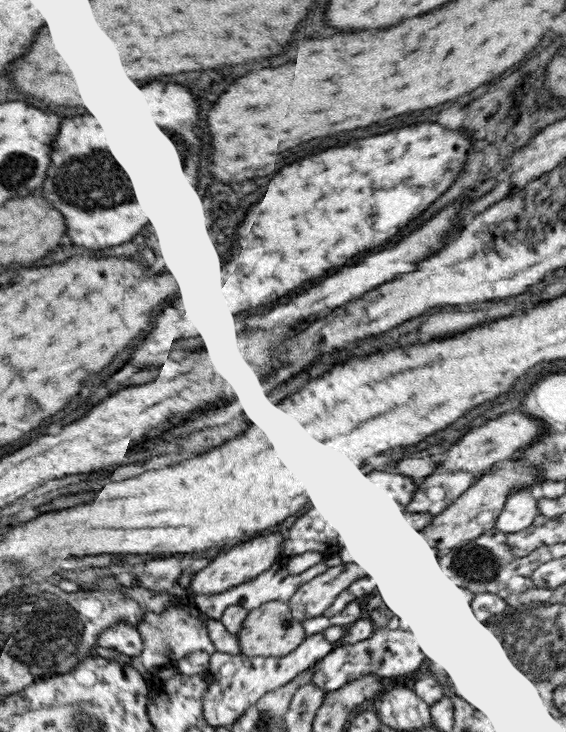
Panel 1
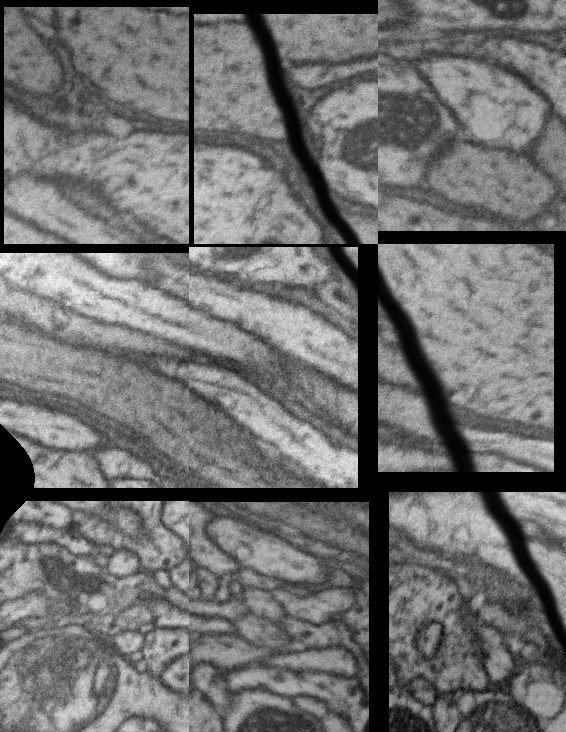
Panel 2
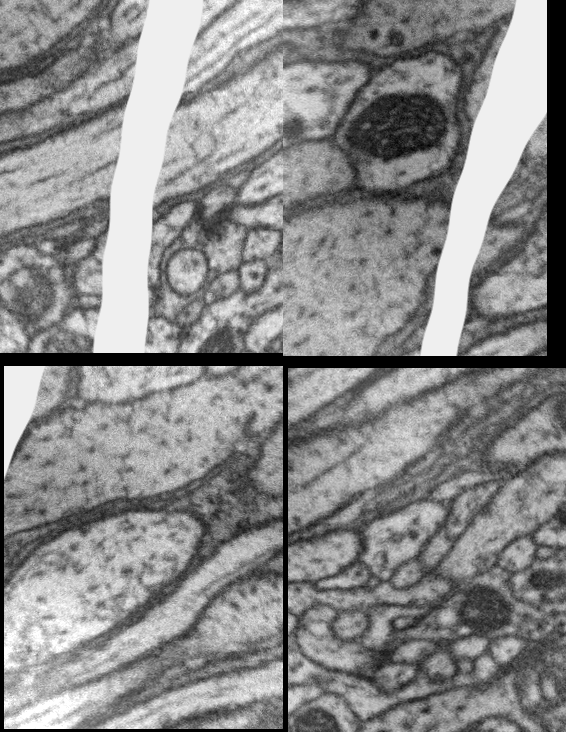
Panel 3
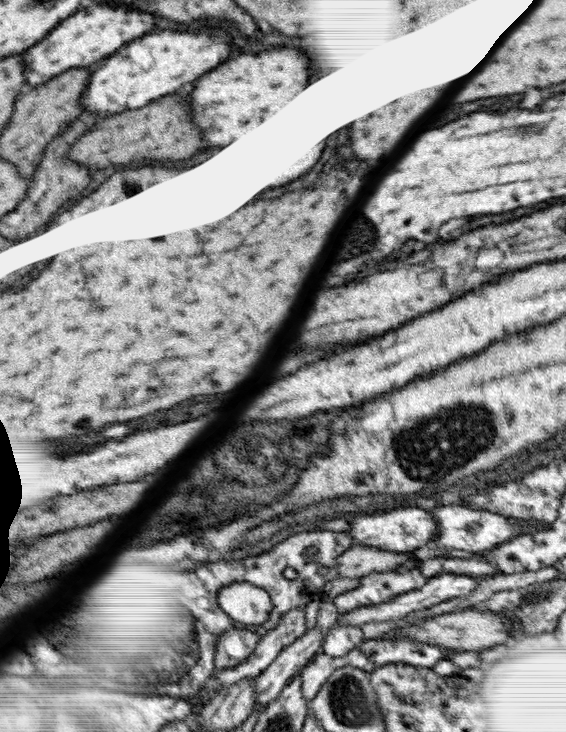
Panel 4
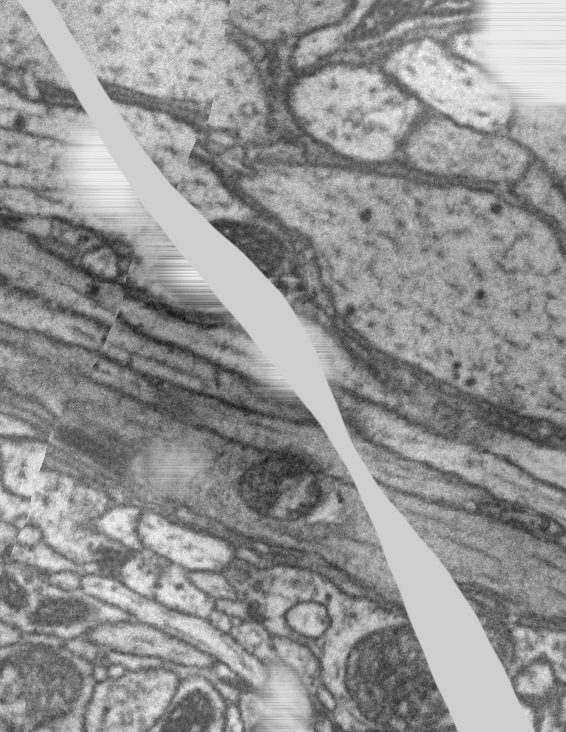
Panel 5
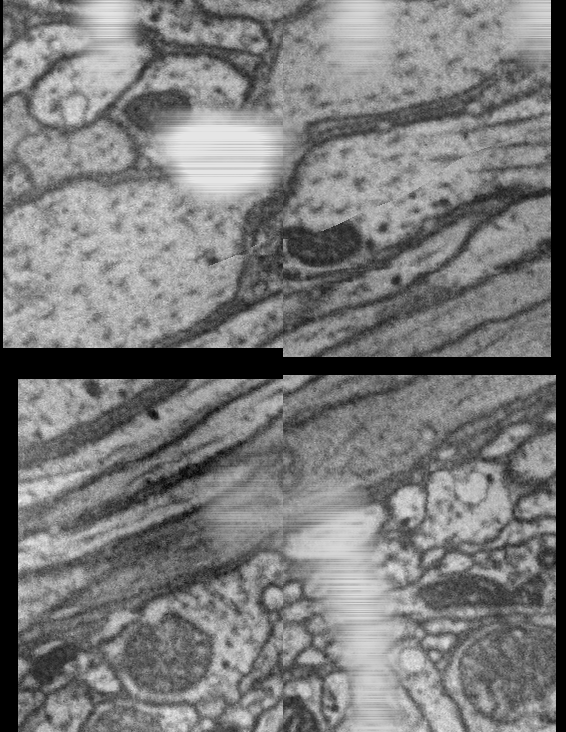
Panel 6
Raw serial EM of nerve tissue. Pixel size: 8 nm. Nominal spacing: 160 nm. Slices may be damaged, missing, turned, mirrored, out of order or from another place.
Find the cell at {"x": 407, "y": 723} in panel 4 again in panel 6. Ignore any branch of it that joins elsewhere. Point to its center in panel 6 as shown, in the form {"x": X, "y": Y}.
{"x": 420, "y": 679}

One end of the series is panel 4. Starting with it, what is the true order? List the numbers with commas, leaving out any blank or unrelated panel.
4, 5, 6, 2, 3, 1

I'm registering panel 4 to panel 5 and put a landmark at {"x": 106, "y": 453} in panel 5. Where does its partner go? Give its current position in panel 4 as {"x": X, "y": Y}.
{"x": 436, "y": 451}

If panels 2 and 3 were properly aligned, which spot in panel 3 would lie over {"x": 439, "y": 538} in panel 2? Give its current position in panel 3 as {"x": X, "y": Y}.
{"x": 176, "y": 175}

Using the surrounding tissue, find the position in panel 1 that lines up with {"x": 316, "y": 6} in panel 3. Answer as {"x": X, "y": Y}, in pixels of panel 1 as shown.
{"x": 26, "y": 43}

